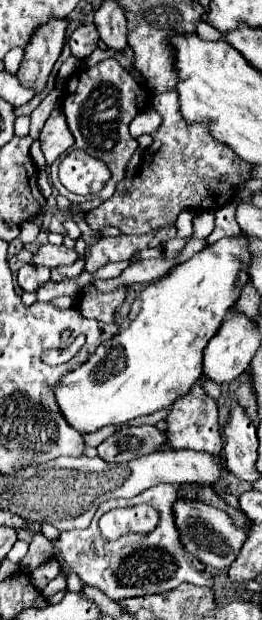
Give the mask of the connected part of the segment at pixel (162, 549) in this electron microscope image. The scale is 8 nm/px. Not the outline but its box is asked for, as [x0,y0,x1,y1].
[55,485,213,601]

